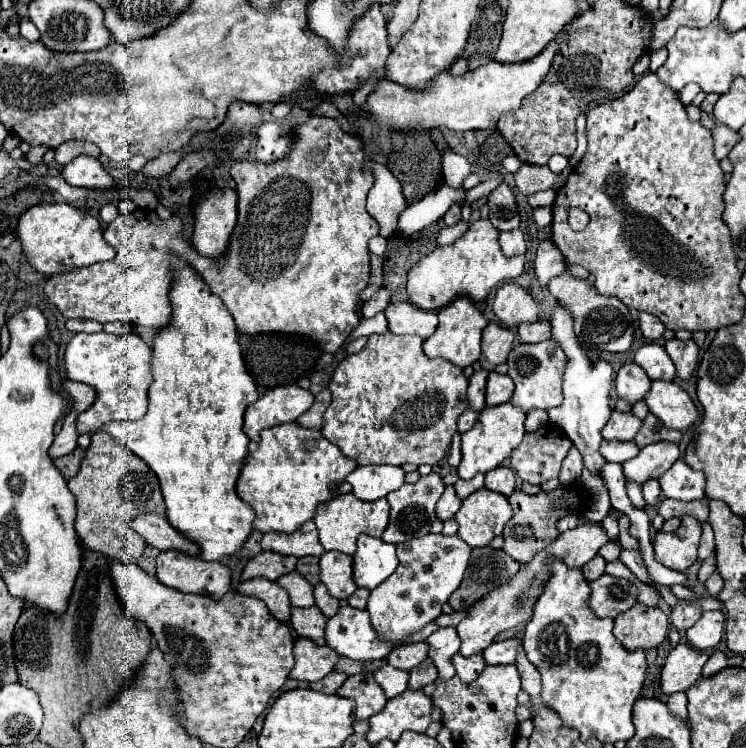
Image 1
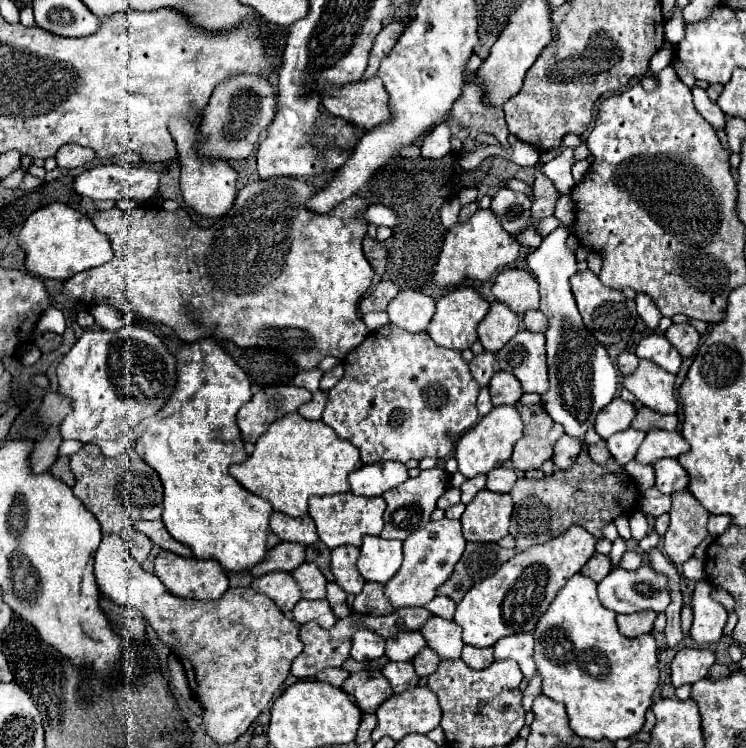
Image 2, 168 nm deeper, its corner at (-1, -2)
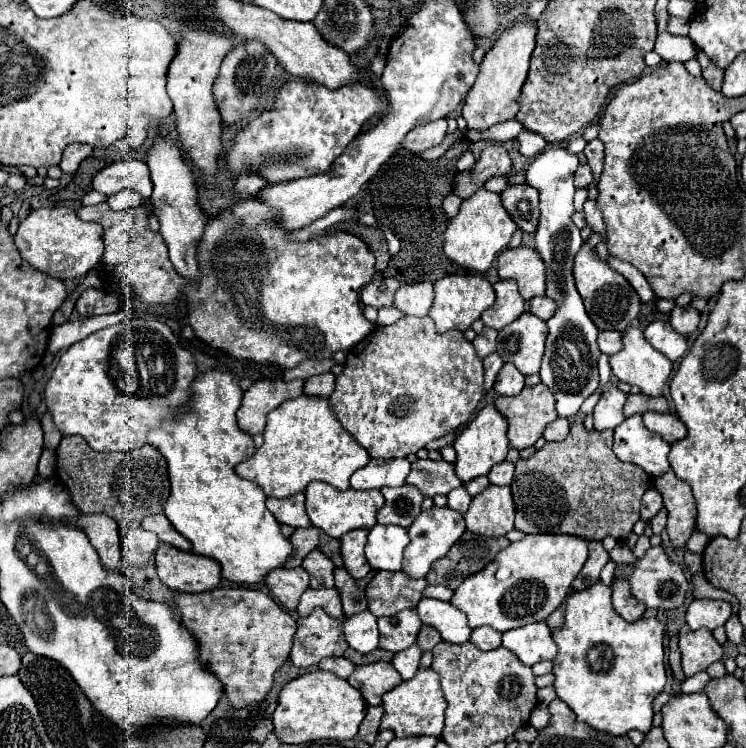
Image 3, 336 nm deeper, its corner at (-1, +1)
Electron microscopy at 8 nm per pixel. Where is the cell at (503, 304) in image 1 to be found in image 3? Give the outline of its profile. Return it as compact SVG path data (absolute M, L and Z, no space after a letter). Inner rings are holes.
M532 247L504 249L498 255L498 275L500 279L514 279L526 301L546 291L546 265Z

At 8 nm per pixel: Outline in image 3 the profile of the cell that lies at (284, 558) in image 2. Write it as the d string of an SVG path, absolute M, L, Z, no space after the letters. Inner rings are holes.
M304 527L304 529L296 529L290 537L290 543L294 545L294 553L288 557L288 561L284 563L284 567L298 567L302 565L304 557L318 547L320 543L320 529L316 527Z

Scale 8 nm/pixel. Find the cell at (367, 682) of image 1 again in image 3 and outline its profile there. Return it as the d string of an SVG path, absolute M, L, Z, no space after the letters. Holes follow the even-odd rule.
M378 661L356 667L354 673L348 677L348 683L364 695L368 705L380 705L382 695L394 689L396 685L400 685L402 677L396 673L396 669L390 663Z

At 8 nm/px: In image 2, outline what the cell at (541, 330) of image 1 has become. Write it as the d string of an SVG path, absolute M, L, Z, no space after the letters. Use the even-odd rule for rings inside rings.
M532 310L524 314L524 328L528 332L546 332L548 318L540 310Z

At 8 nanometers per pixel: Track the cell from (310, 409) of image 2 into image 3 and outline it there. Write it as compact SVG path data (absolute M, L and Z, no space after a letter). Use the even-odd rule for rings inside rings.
M324 373L324 375L314 375L304 383L304 393L306 395L320 395L328 397L334 389L334 373Z

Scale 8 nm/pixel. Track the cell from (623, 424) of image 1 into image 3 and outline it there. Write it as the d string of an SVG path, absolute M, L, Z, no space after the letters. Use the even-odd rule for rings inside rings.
M618 387L604 389L594 407L594 427L598 431L618 427L624 421L624 413L622 413L624 401L626 401L626 393L622 393Z

